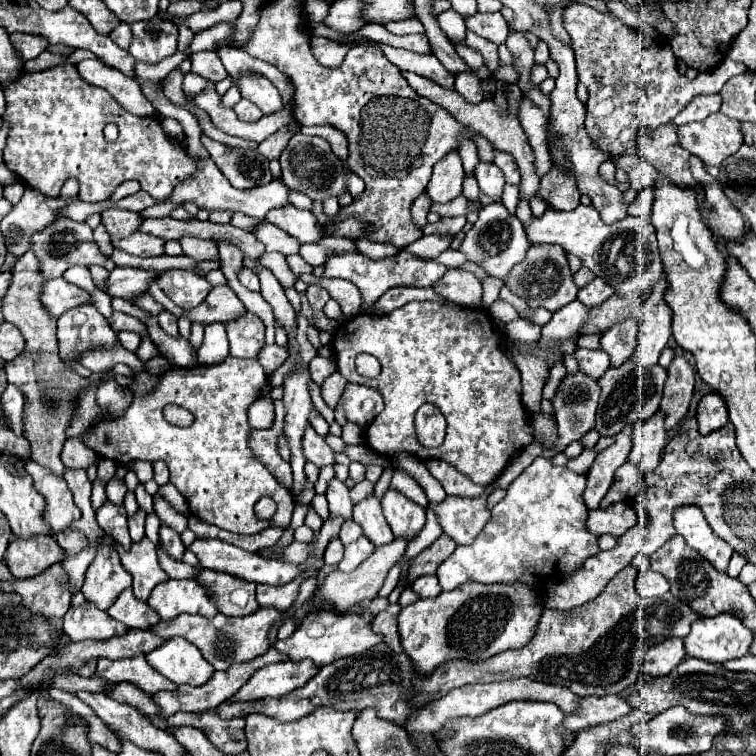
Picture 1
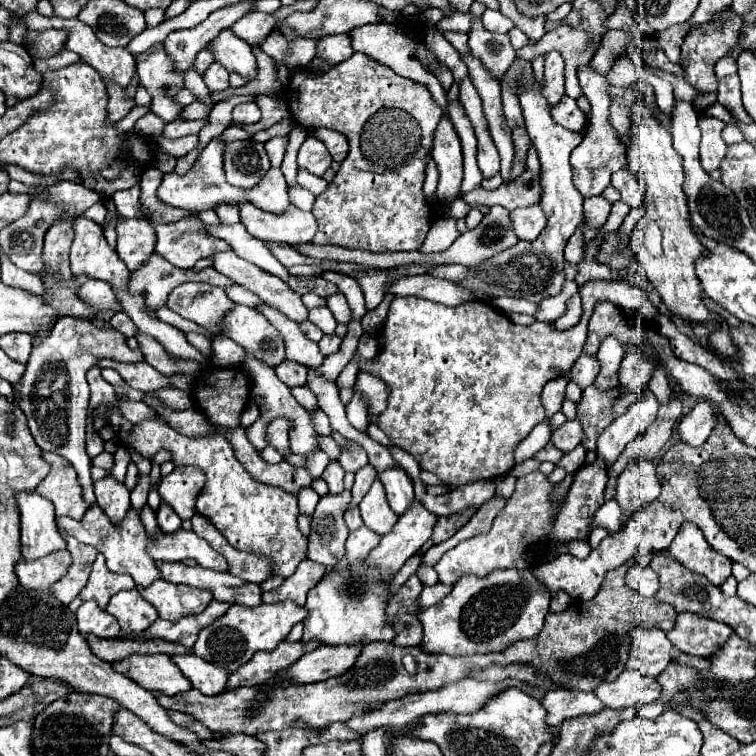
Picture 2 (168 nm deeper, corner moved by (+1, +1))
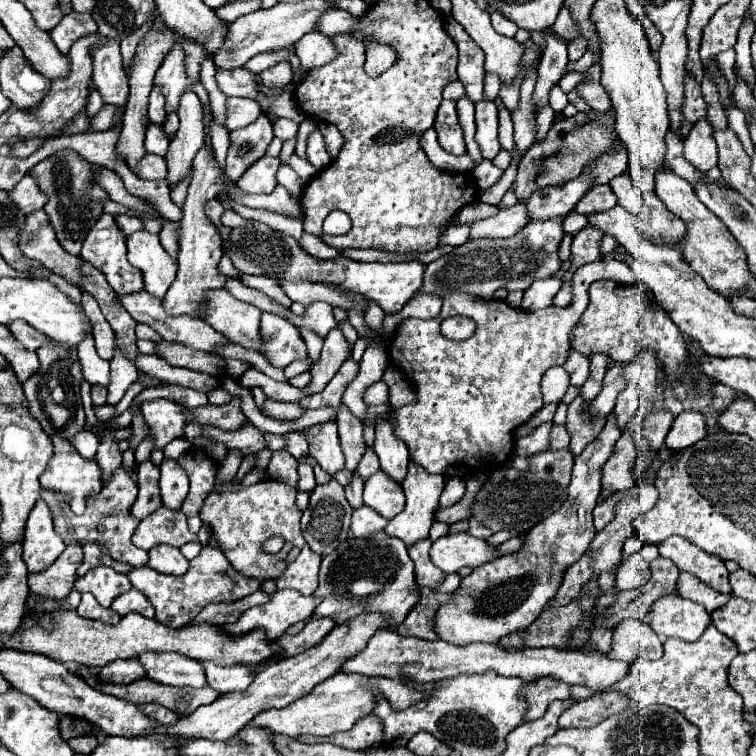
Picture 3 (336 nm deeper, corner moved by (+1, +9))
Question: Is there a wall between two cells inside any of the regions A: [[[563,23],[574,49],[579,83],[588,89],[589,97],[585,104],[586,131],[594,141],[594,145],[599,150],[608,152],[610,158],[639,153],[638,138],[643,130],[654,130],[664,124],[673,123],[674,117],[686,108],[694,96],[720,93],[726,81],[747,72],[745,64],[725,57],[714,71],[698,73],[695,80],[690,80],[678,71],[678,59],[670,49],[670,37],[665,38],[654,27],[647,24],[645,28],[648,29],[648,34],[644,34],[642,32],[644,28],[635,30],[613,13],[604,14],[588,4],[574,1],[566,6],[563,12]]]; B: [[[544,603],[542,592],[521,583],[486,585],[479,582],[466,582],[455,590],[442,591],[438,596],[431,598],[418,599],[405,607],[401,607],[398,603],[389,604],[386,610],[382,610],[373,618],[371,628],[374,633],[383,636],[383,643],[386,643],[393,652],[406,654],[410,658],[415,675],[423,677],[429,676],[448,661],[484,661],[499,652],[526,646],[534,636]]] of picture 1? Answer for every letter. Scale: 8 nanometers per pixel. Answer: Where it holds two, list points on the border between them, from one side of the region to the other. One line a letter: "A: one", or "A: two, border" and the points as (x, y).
A: one
B: two, border (403, 607), (396, 619), (399, 642), (403, 652)

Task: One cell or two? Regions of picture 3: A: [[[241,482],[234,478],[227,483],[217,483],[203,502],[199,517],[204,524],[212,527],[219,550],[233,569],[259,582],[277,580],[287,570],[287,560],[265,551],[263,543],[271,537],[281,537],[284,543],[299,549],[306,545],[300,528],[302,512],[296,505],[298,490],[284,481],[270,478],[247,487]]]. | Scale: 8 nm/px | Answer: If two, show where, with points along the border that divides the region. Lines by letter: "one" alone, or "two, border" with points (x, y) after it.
A: one

